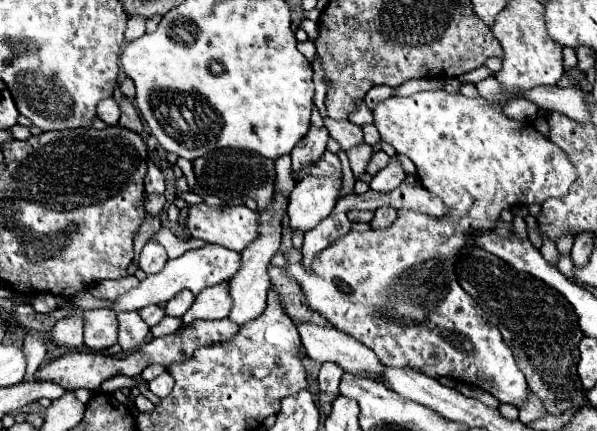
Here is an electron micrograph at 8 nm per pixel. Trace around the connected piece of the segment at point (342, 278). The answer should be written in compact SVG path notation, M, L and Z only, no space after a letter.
M444 90L416 92L406 98L392 96L374 108L374 126L382 140L394 146L396 154L404 154L414 162L420 184L440 196L450 208L450 214L432 218L420 212L402 210L398 212L396 222L386 230L350 230L346 236L338 238L318 254L312 272L306 272L300 262L288 266L286 272L302 286L312 310L320 312L338 330L368 346L384 366L416 368L430 378L450 376L490 392L502 404L522 408L528 400L524 374L518 370L500 332L492 332L482 308L478 308L458 284L454 264L464 248L474 246L474 242L464 236L466 230L494 228L494 222L504 208L516 204L542 204L550 196L568 194L568 188L576 180L576 168L564 150L540 136L528 122L516 122L504 116L502 102L488 102L484 98L466 98Z

